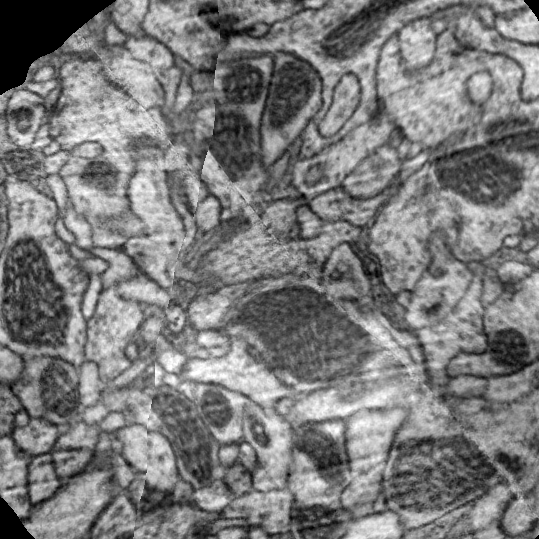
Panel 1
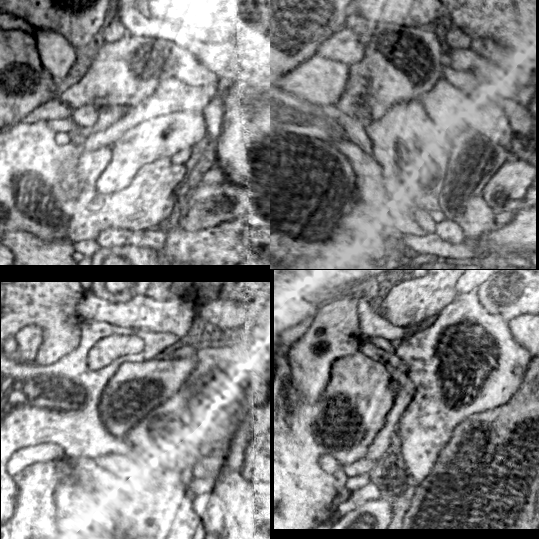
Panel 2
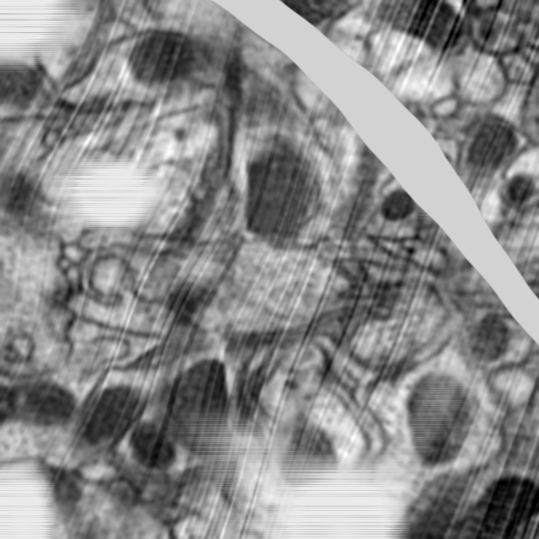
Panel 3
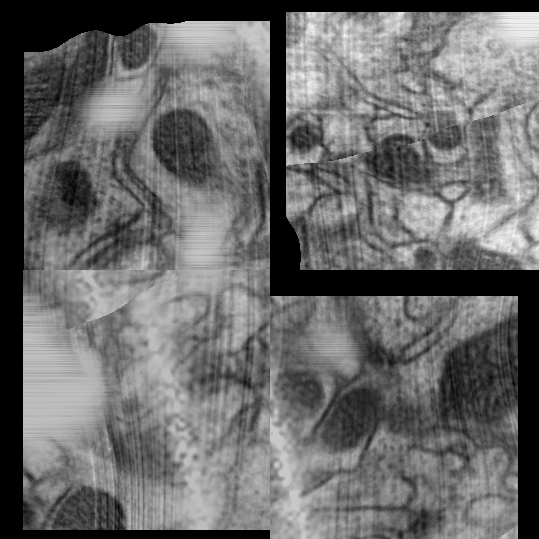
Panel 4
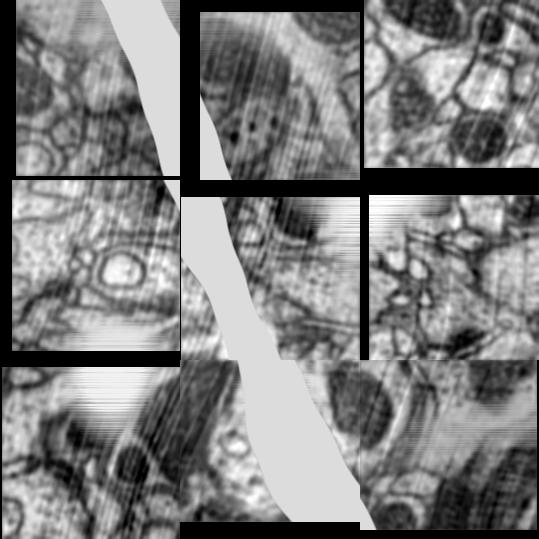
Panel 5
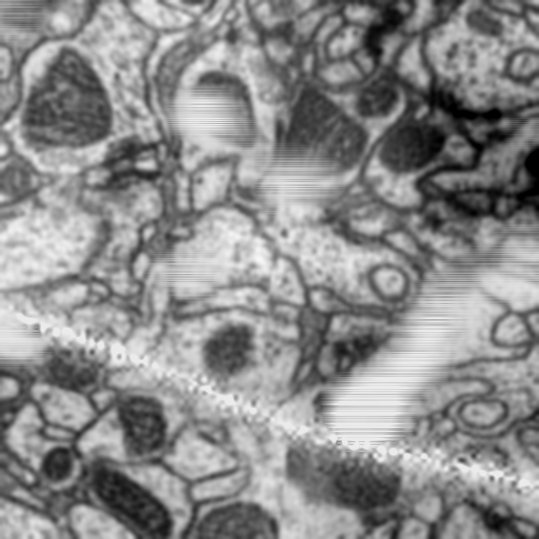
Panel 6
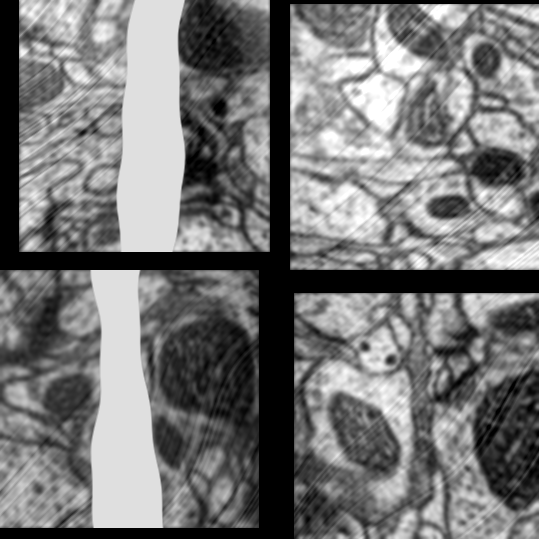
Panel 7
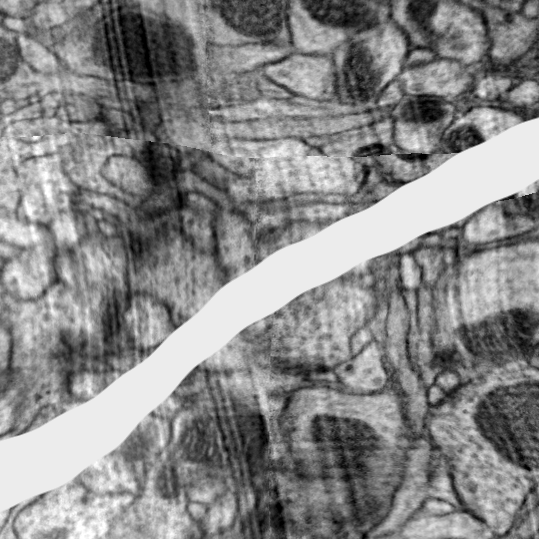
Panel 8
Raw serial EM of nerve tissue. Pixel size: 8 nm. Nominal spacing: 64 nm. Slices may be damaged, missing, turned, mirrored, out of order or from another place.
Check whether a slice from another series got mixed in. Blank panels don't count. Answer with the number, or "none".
none

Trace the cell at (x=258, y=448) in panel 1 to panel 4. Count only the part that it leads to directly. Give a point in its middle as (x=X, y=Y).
(x=501, y=187)

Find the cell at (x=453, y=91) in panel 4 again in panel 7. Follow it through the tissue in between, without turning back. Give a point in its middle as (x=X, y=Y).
(x=349, y=256)

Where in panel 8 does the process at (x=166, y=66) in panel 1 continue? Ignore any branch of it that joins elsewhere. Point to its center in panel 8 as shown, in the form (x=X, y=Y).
(x=221, y=515)

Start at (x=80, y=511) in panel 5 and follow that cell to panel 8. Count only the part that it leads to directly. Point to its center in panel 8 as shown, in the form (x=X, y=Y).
(x=67, y=528)

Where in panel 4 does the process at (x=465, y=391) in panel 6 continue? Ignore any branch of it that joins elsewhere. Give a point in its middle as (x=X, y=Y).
(x=241, y=310)

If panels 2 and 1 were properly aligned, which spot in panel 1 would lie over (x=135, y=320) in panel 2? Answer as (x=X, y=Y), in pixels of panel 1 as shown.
(x=341, y=148)

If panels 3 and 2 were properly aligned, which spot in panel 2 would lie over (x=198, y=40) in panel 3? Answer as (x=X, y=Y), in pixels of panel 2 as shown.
(x=188, y=45)

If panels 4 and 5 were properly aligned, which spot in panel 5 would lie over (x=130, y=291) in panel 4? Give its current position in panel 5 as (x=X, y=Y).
(x=123, y=221)

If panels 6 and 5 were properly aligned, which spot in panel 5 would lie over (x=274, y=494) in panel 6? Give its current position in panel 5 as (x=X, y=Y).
(x=300, y=48)

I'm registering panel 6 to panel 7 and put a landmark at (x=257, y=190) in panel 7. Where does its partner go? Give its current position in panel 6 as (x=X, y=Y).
(x=290, y=327)

